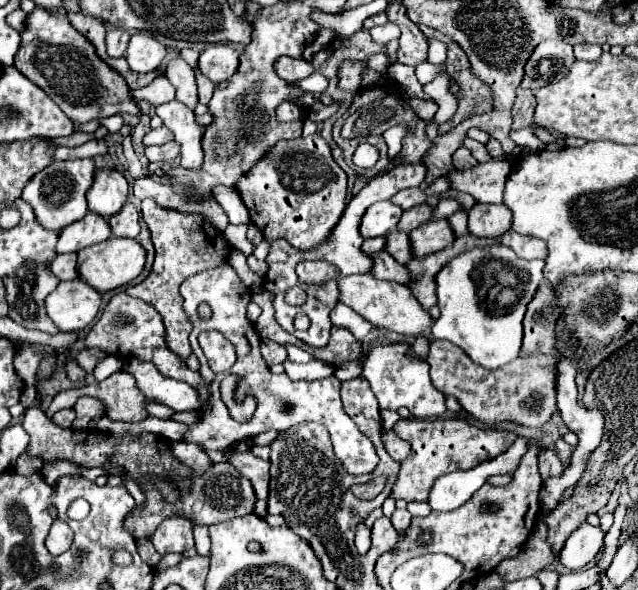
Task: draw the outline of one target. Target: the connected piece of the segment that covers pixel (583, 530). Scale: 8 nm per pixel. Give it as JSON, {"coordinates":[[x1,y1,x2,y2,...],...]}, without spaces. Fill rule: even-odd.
{"coordinates":[[583,523,565,541,563,549,557,555,557,561,565,569,575,571,575,569,581,569,581,567,589,565,595,559,595,555,601,551,601,547,603,547,601,527,593,527,589,523]]}

